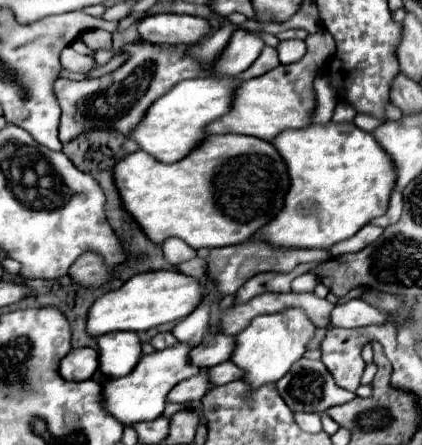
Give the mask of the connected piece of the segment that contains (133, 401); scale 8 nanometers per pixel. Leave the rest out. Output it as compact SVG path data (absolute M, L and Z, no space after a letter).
M179 342L179 344L171 346L171 348L161 350L161 352L143 356L131 374L127 374L123 378L107 380L103 384L101 406L125 426L135 424L135 422L143 422L143 420L155 420L165 410L165 398L167 398L169 390L175 384L179 384L181 380L187 380L187 378L199 374L199 368L191 366L187 362L189 350L191 350L189 344Z

